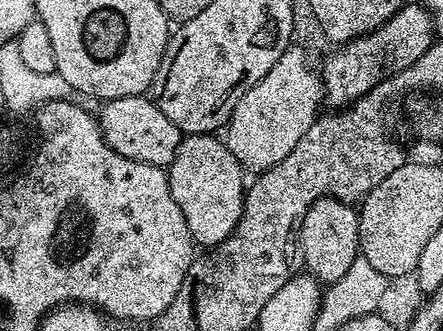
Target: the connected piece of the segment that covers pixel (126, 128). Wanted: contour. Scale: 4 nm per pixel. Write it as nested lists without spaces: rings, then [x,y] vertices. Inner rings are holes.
[[[151,97],[110,98],[101,106],[104,107],[101,108],[100,114],[98,113],[100,131],[104,133],[106,144],[110,144],[114,152],[130,160],[138,160],[161,168],[166,168],[172,163],[182,135],[174,120],[169,120],[166,112],[158,109]]]

